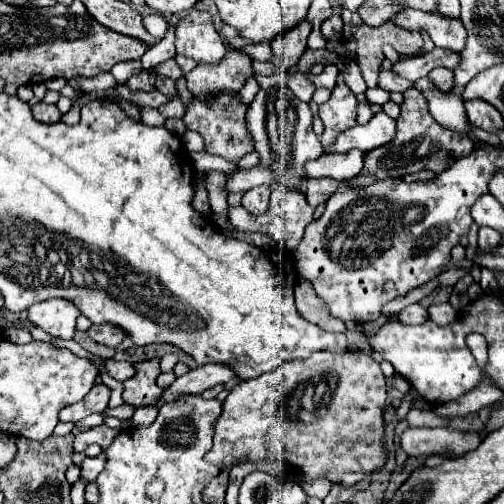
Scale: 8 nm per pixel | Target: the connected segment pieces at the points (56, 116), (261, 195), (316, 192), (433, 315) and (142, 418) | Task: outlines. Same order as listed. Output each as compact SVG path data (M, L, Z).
M37 103L31 107L33 111L33 117L41 123L59 123L61 119L61 111L57 109L57 105L47 105L47 103Z
M259 185L259 187L255 187L255 189L251 189L251 191L247 191L247 193L243 195L241 205L243 205L249 213L253 213L253 215L261 215L261 213L265 213L267 207L269 207L269 195L271 195L269 187L267 187L267 185Z
M311 179L311 181L307 181L307 191L305 191L307 203L311 207L327 203L327 199L337 191L337 187L339 187L339 183L333 179L319 179L319 181Z
M451 303L431 305L427 311L429 311L429 319L435 321L435 323L451 323L457 315L457 311L451 307Z
M139 407L133 413L131 421L133 421L135 427L147 427L147 425L151 425L155 421L157 413L159 413L159 407Z

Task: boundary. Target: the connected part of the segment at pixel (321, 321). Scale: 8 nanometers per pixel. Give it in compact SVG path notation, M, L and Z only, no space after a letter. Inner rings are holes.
M299 281L295 285L295 303L297 303L297 309L299 313L319 325L321 329L325 331L333 331L333 333L343 333L345 331L345 323L341 319L333 319L329 315L329 309L325 307L325 303L315 295L315 291L311 289L311 283L307 281Z

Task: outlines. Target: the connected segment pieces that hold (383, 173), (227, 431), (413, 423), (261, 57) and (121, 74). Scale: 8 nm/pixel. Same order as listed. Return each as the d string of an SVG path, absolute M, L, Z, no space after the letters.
M411 87L403 93L401 115L397 119L397 133L391 139L391 143L377 147L373 151L367 151L363 171L355 179L347 179L345 183L349 187L369 187L371 183L387 181L387 179L401 179L409 173L417 173L423 169L441 173L457 157L471 153L473 147L475 147L473 141L465 133L457 133L457 131L451 131L451 129L439 125L427 109L427 97L423 95L423 91L417 91L415 87Z
M319 351L303 361L281 363L275 371L241 381L231 389L223 401L223 413L215 423L213 447L207 453L207 461L217 463L223 471L227 471L229 465L239 459L283 459L311 479L327 477L333 483L351 487L365 475L381 469L385 463L385 453L381 447L385 397L385 377L381 367L367 353Z
M411 409L406 416L410 427L440 427L446 426L451 418L439 417L433 411Z
M267 41L247 45L241 48L241 51L247 53L253 60L257 60L260 62L267 62L272 57L272 51L270 47L270 43Z
M140 60L120 62L116 64L111 73L115 77L117 83L125 83L131 76L136 75L143 69Z

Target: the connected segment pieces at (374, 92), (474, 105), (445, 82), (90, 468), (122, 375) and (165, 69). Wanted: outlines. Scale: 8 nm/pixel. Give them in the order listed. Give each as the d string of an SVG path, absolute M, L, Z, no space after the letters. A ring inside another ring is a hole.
M373 87L373 89L365 89L365 97L369 103L375 103L375 105L383 105L387 99L389 99L389 93L381 87Z
M467 99L465 101L465 109L467 109L467 117L473 125L495 133L499 127L503 127L503 119L499 115L499 111L495 111L495 107L483 103L483 99Z
M433 69L429 75L427 75L429 79L431 79L431 83L435 83L441 91L451 91L453 87L453 73L449 71L449 69Z
M103 453L97 455L97 457L87 457L87 459L83 461L83 465L81 465L81 475L83 475L89 483L95 481L97 475L99 475L99 471L103 471L103 463L107 463L107 461L103 459Z
M115 359L105 361L105 371L113 379L117 379L117 381L125 381L125 379L129 379L129 377L135 375L135 369L133 369L131 363L127 363L127 361L115 361Z
M169 59L161 64L159 64L155 68L155 72L157 75L165 75L174 81L176 81L180 77L184 76L184 73L182 72L182 70L177 65L177 63L174 59Z

